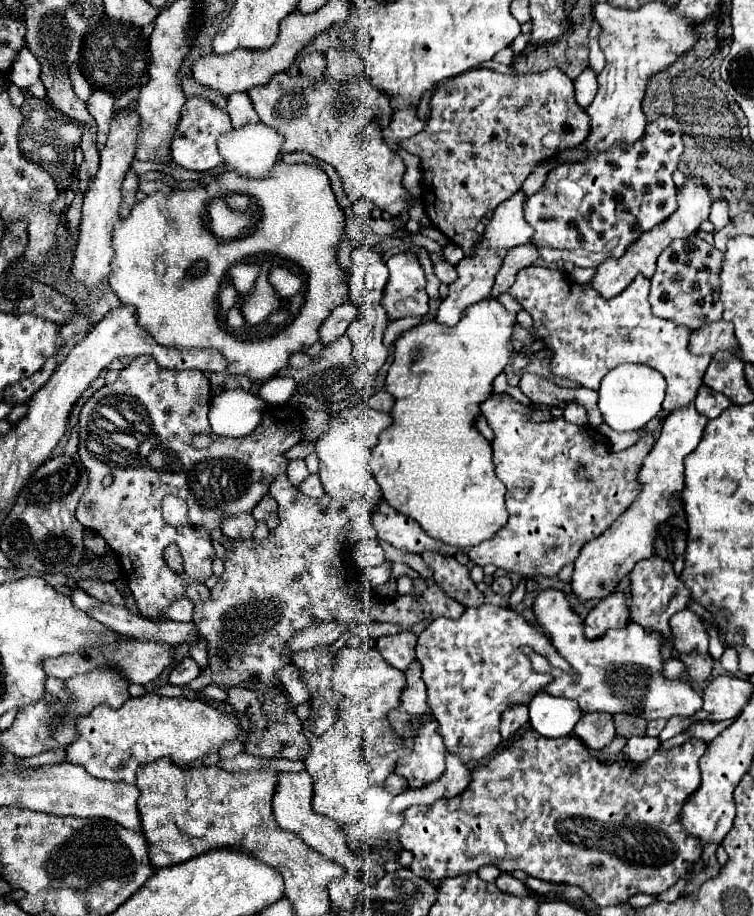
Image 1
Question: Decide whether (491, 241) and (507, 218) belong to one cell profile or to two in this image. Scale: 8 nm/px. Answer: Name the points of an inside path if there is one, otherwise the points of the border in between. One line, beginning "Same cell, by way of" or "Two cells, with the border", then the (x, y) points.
Same cell, by way of (501, 230)

